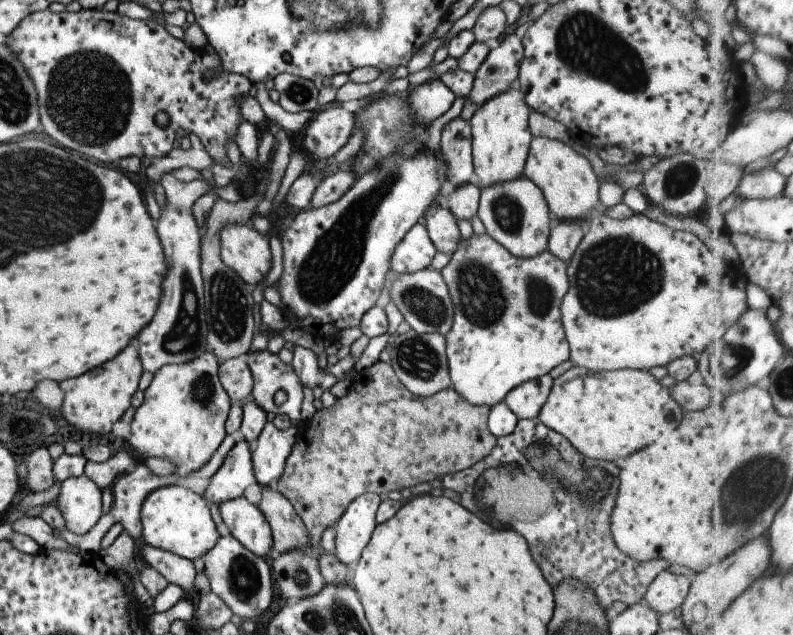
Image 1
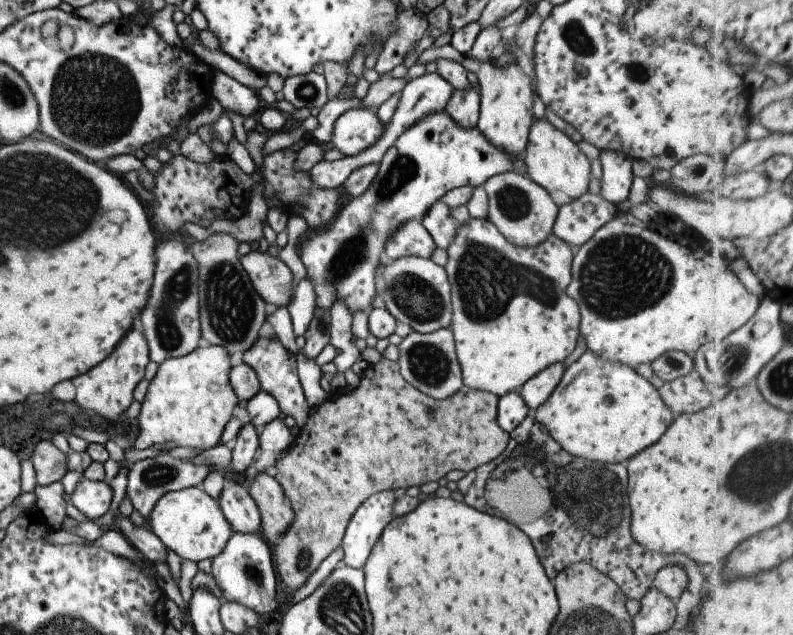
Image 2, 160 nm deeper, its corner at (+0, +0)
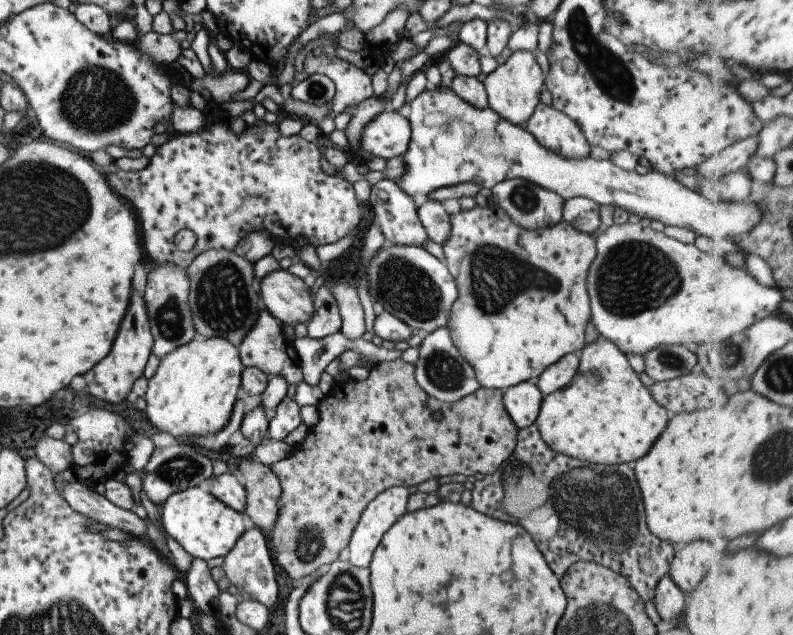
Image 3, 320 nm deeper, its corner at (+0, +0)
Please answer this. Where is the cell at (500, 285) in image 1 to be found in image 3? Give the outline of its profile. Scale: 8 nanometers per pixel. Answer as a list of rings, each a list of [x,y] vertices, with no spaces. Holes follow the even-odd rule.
[[[495,202],[487,203],[485,206],[475,205],[469,210],[460,209],[456,214],[449,215],[449,222],[449,234],[447,240],[442,244],[443,263],[447,267],[449,274],[454,278],[457,298],[455,298],[449,307],[446,327],[455,348],[473,369],[476,381],[481,387],[504,390],[523,381],[535,382],[541,372],[550,364],[553,364],[566,354],[582,350],[586,344],[585,324],[590,320],[586,276],[592,258],[595,258],[595,234],[576,231],[571,225],[563,221],[559,221],[557,224],[545,229],[527,230],[512,223],[508,214],[500,206],[497,206]]]

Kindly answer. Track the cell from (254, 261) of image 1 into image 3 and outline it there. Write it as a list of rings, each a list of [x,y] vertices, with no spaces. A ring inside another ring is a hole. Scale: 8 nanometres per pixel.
[[[279,269],[264,276],[258,288],[261,304],[281,325],[305,325],[309,322],[314,311],[314,298],[301,279]]]

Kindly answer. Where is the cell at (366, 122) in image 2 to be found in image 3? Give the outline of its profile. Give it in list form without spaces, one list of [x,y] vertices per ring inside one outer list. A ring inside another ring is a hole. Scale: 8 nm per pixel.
[[[388,110],[372,118],[361,135],[360,149],[371,156],[401,157],[410,139],[409,121],[403,111]]]

